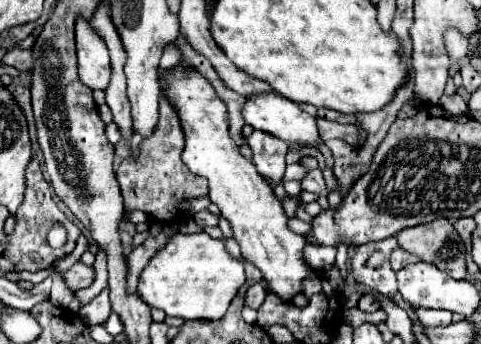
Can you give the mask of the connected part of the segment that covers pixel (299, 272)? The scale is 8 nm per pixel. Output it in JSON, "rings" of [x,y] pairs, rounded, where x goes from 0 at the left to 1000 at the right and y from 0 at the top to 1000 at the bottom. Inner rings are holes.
{"rings":[[[380,192],[339,209],[335,227],[347,238],[339,273],[368,308],[389,395],[380,436],[385,483],[401,506],[435,523],[435,581],[451,593],[459,628],[480,645],[484,686],[501,715],[501,750],[543,785],[559,849],[576,855],[588,878],[605,878],[613,855],[630,849],[630,814],[647,802],[647,779],[630,756],[638,698],[601,669],[597,628],[568,547],[543,517],[530,477],[501,453],[497,424],[480,407],[472,308],[447,273],[435,233]]]}

